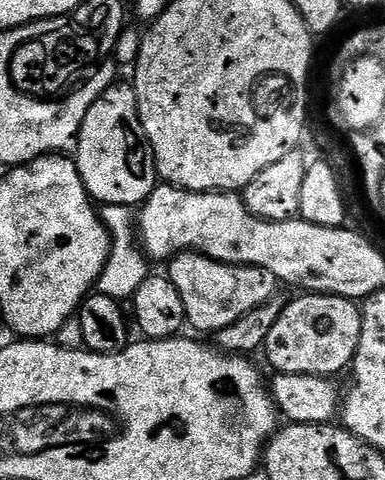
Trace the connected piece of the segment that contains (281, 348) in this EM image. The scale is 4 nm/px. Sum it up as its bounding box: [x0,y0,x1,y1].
[264,292,362,378]

